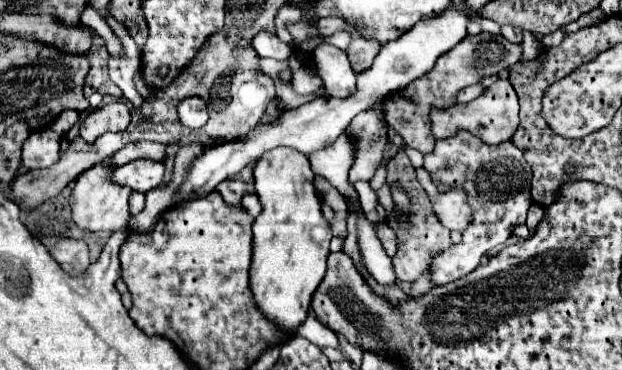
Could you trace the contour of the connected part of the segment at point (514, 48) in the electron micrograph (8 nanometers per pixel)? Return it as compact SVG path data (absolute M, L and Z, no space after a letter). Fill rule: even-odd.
M481 32L477 36L467 36L465 42L461 42L461 46L455 46L453 50L449 50L449 54L443 54L435 62L433 70L429 70L429 74L423 74L421 78L411 82L405 90L399 90L385 98L387 124L403 136L407 146L417 148L423 154L429 154L429 150L433 150L433 142L435 142L435 136L431 134L431 122L429 122L431 106L437 106L437 108L453 106L455 94L461 88L477 84L485 76L499 74L503 68L509 68L511 64L519 62L521 54L523 54L523 46L505 40L503 36L493 36L493 34L485 34L485 32Z

